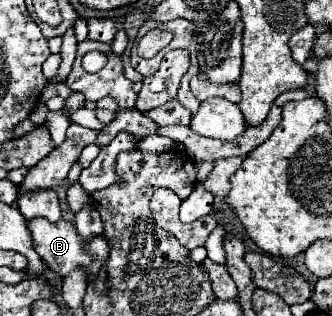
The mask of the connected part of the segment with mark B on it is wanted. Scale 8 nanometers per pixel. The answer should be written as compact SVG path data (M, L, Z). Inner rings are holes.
M33 218L33 220L27 220L27 226L29 226L29 232L33 234L33 246L35 246L37 254L39 254L39 258L45 262L45 266L49 266L61 278L65 278L71 270L83 266L83 268L87 268L91 272L91 280L95 280L101 266L105 264L105 260L109 256L109 244L107 244L107 240L103 236L93 238L87 244L87 250L85 250L83 242L81 242L81 236L77 234L75 226L65 222L65 220L51 224L47 218ZM93 256L97 260L93 260Z

